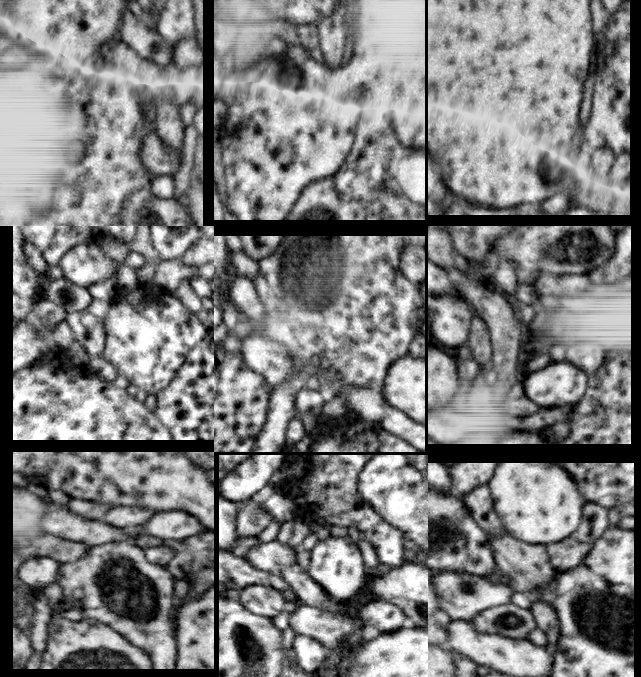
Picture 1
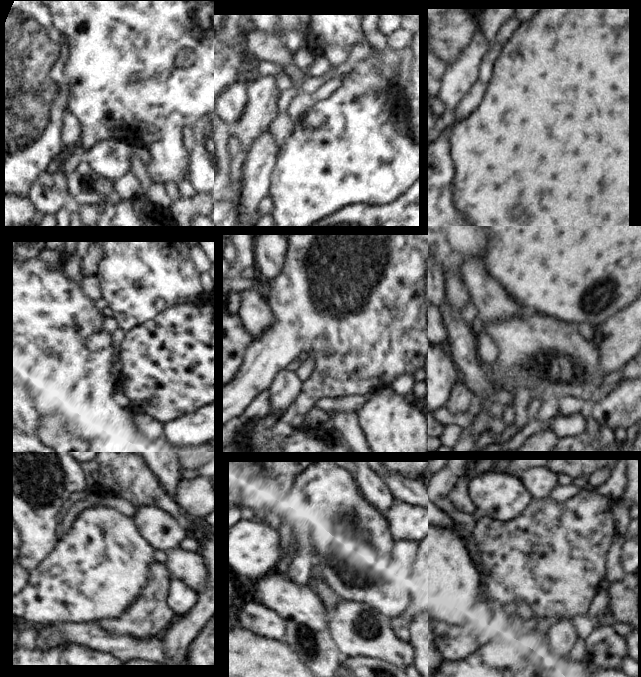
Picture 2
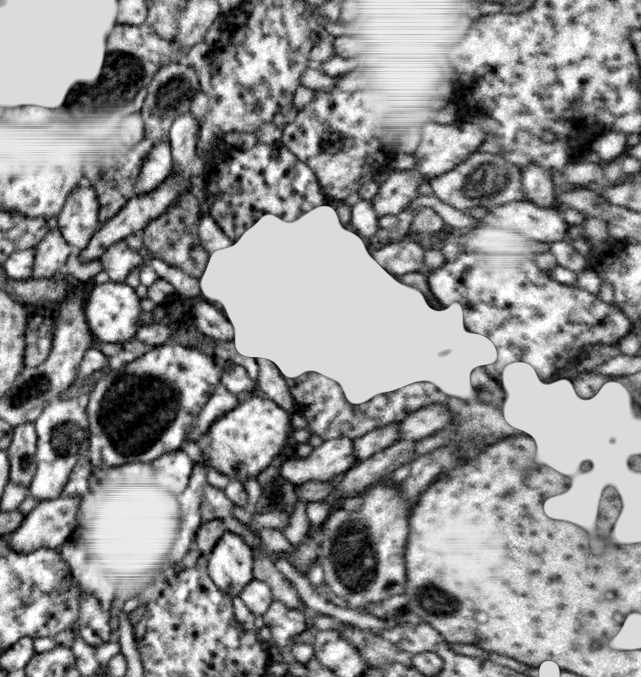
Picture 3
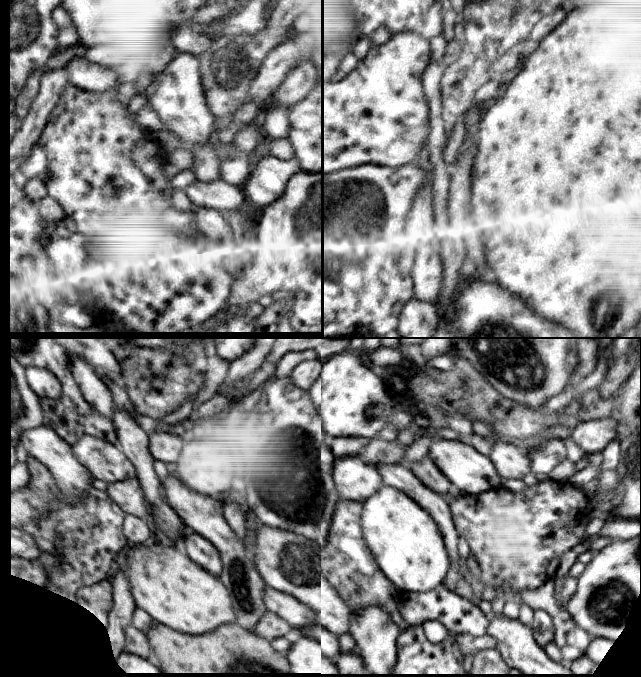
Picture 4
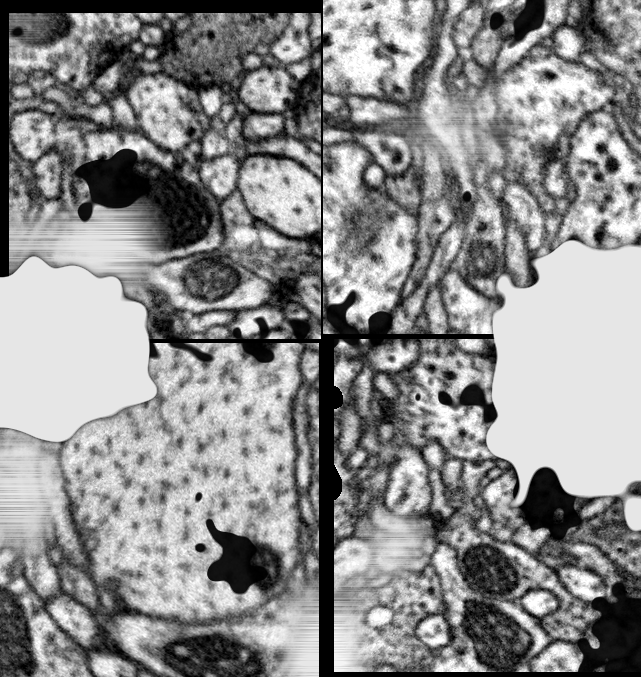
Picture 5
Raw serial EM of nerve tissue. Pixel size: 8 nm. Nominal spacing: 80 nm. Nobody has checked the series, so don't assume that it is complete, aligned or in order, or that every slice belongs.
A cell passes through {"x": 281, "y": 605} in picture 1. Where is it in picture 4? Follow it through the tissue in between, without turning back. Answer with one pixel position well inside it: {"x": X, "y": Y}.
{"x": 107, "y": 463}

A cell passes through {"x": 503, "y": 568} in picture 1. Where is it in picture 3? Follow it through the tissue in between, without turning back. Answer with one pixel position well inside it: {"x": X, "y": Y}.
{"x": 46, "y": 526}

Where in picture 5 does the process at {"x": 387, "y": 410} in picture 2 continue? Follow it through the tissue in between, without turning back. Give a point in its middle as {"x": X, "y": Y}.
{"x": 170, "y": 113}

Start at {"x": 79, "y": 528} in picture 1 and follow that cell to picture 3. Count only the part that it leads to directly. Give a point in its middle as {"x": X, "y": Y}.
{"x": 201, "y": 9}

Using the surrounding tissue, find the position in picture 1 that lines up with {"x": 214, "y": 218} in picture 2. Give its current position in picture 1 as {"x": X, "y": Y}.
{"x": 202, "y": 253}

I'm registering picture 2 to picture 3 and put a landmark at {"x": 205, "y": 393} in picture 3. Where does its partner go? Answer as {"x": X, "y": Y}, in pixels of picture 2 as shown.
{"x": 347, "y": 472}

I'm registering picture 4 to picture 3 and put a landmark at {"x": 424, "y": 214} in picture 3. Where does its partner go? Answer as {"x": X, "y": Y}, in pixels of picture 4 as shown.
{"x": 236, "y": 143}

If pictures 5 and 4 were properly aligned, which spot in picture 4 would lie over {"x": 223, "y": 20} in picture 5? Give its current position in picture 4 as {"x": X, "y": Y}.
{"x": 470, "y": 385}

